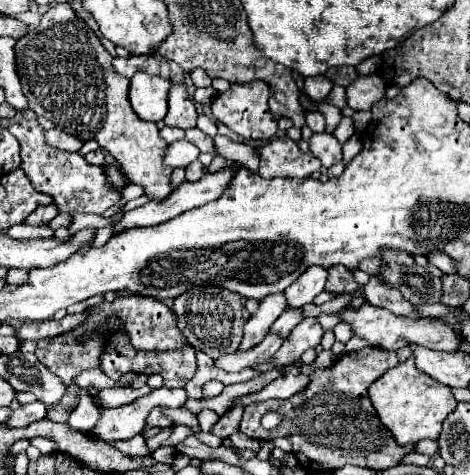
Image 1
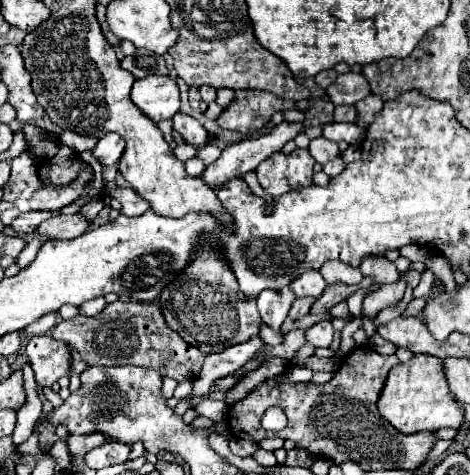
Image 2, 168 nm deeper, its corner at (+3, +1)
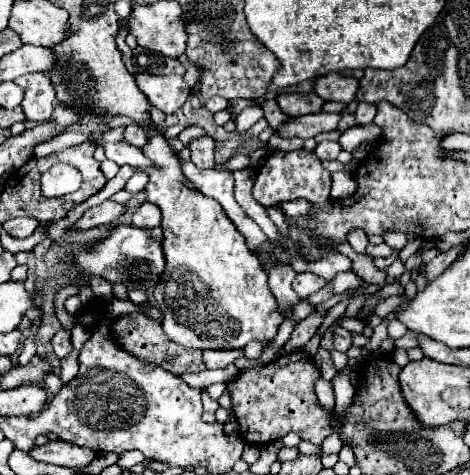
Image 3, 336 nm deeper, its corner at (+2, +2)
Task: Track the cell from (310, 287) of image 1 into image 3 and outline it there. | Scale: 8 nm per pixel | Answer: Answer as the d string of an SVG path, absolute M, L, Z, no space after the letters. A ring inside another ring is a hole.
M303 272L303 274L297 274L297 278L293 280L293 290L297 292L297 296L301 296L301 300L305 300L313 292L321 290L325 284L327 282L321 276L311 274L311 272Z

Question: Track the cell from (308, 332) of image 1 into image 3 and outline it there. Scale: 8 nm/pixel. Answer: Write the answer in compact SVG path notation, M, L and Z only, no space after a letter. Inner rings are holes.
M337 326L333 330L333 348L339 350L339 352L347 352L351 346L351 338L349 338L349 332L341 326Z

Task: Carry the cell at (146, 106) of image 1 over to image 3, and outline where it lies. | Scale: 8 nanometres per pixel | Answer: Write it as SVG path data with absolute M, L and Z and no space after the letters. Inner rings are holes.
M137 74L135 82L139 90L147 96L149 104L159 108L163 114L175 114L191 94L191 88L181 76L149 76Z

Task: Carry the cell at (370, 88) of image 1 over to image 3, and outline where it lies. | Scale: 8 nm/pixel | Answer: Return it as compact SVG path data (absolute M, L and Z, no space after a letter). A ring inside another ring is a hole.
M325 74L315 80L315 92L323 100L335 100L341 104L349 104L357 98L359 80L353 76L341 76L341 74Z

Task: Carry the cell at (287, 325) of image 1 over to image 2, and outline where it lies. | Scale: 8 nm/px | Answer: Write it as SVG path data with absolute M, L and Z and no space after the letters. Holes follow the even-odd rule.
M302 297L302 299L296 299L294 305L292 305L292 309L290 309L290 317L292 317L292 319L298 319L298 317L306 315L306 313L310 311L310 307L314 305L314 301L316 301L316 297Z

